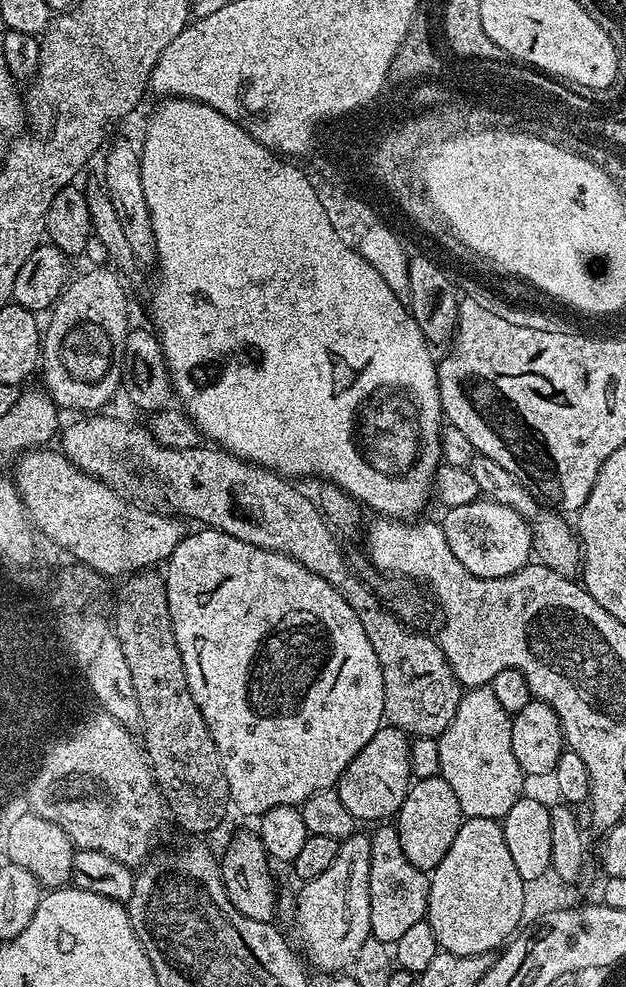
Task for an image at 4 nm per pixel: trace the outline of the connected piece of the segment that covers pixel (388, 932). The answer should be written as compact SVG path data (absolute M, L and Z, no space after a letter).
M381 823L377 828L380 829L371 833L368 878L371 939L392 946L402 934L406 934L406 930L410 930L410 926L414 926L414 922L427 917L429 877L418 871L406 854L402 854L402 842L398 842L398 834L391 823Z

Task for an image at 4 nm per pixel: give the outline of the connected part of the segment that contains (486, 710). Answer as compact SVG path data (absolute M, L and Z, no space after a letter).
M491 686L470 688L461 695L450 726L438 737L438 758L440 775L450 782L465 817L500 820L525 791L526 777L514 758L511 733L512 716L495 698Z

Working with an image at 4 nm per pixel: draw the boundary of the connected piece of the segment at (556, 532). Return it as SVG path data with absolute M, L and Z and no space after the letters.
M479 454L473 456L469 472L474 476L474 482L478 483L483 497L487 498L488 496L492 500L497 500L504 508L513 508L517 516L523 516L527 520L528 527L532 529L532 546L539 563L558 574L571 578L581 571L582 545L580 537L576 535L573 525L569 521L568 524L564 521L567 519L561 513L542 506L541 501L537 500L526 486L522 486L520 479L514 477L514 474L507 473L492 458L486 458Z

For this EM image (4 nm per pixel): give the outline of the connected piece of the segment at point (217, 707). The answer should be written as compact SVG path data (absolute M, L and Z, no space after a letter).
M207 526L199 529L201 532L189 531L182 542L178 542L178 546L174 546L174 554L166 561L166 569L163 573L164 585L166 586L166 602L170 606L170 622L172 623L172 633L178 644L178 650L182 656L182 666L186 670L186 682L190 694L194 698L194 702L200 707L202 718L206 722L206 726L212 737L214 738L216 749L220 755L222 762L222 770L226 774L226 782L228 783L228 799L240 812L252 818L258 818L266 810L270 810L274 806L282 806L283 804L295 804L297 806L304 803L306 798L310 798L310 794L314 794L323 788L331 788L339 780L341 774L346 770L346 766L350 766L350 762L362 750L362 746L366 746L366 742L370 742L370 738L374 738L374 734L385 723L384 719L384 687L382 686L382 666L378 666L378 654L374 654L374 646L370 646L370 638L366 638L366 630L362 630L362 622L358 622L358 614L354 614L354 610L350 610L350 602L346 602L346 598L342 598L342 594L338 594L338 590L334 590L334 586L330 586L330 582L326 578L322 578L318 574L314 574L310 570L306 570L306 566L302 566L298 562L294 562L292 556L287 556L281 552L274 550L266 550L254 546L250 542L242 542L238 538L234 538L230 534L221 532L218 528L210 528Z

